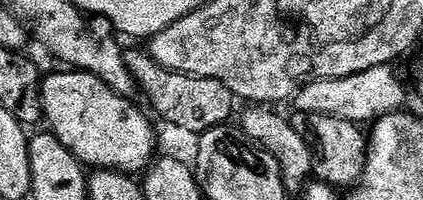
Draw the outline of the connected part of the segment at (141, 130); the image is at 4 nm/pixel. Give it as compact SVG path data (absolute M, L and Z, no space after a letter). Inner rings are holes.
M75 69L60 70L64 71L45 74L40 84L43 122L48 123L51 135L58 137L73 157L89 168L143 172L157 154L156 131L151 121L132 104L129 96L114 93L98 77Z

